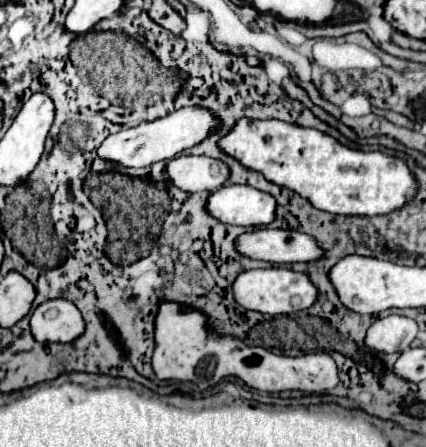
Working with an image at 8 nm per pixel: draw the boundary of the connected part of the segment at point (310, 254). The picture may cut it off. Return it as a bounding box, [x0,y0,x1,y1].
[237,229,325,263]

